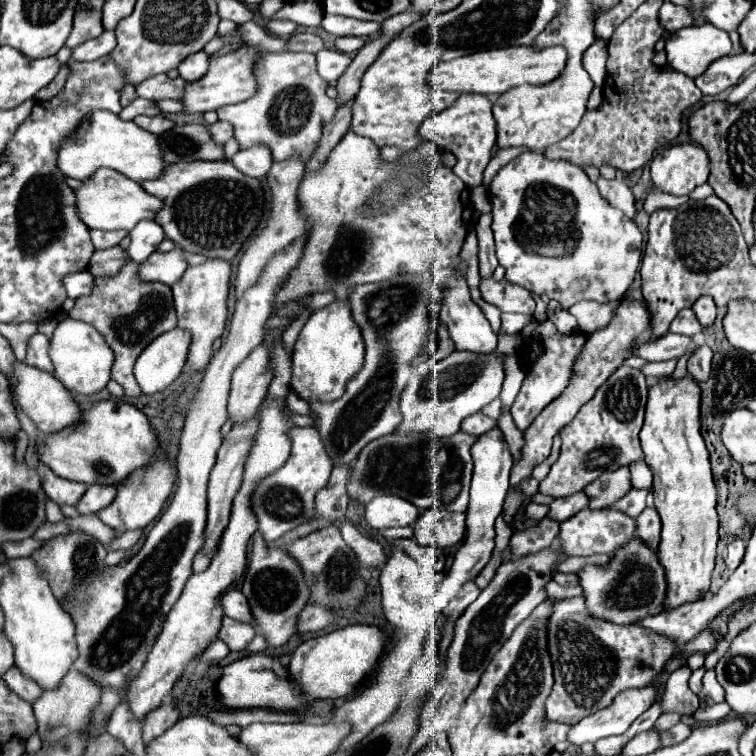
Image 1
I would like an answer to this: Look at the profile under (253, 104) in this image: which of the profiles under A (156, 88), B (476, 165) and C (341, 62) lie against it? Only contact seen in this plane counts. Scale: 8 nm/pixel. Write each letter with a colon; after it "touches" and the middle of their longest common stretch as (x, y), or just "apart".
A: apart
B: apart
C: touches (318, 73)

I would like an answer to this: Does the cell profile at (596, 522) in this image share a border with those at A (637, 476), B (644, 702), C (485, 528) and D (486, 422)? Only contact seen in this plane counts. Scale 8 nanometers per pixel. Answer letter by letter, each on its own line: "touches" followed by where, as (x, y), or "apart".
A: apart
B: apart
C: apart
D: apart

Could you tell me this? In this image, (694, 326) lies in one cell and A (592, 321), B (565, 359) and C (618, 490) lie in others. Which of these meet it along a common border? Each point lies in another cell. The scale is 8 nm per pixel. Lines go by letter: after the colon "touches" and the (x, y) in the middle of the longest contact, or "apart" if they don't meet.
A: apart
B: apart
C: apart

